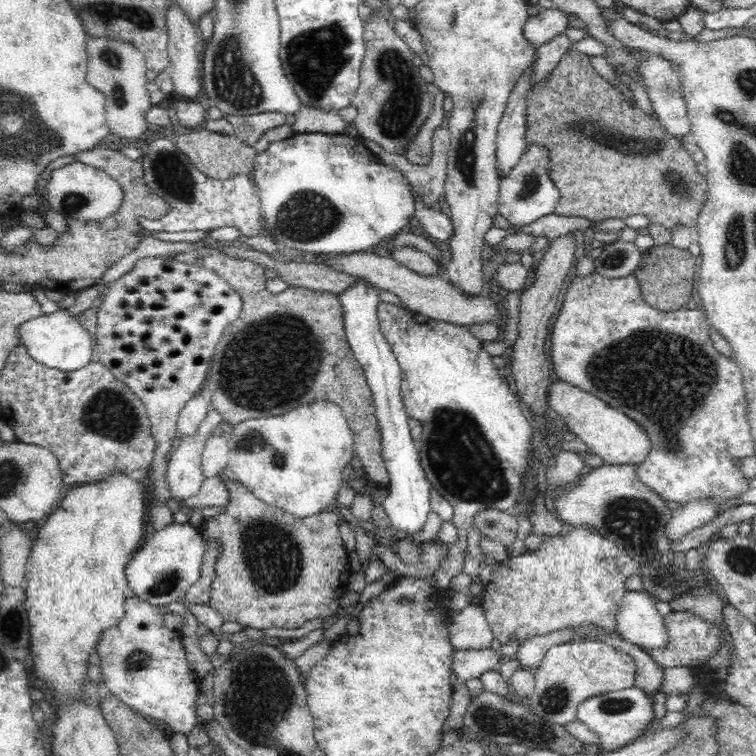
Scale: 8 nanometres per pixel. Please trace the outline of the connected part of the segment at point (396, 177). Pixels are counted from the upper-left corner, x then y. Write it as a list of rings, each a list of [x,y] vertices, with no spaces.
[[[292,133],[283,140],[272,142],[264,152],[256,154],[250,178],[276,242],[312,254],[370,250],[373,245],[385,243],[392,234],[402,230],[414,214],[414,199],[404,176],[366,150],[361,138],[354,139],[346,133]]]

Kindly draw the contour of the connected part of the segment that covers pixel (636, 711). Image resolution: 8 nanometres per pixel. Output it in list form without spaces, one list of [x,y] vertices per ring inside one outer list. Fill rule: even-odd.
[[[634,684],[620,691],[600,692],[596,696],[586,698],[578,704],[575,718],[600,737],[600,744],[604,744],[606,752],[614,752],[620,751],[620,744],[624,746],[632,736],[638,736],[642,732],[642,728],[654,718],[654,711],[646,692],[638,688],[638,684]]]

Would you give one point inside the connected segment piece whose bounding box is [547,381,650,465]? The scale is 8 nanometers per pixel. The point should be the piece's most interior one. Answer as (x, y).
(615, 438)

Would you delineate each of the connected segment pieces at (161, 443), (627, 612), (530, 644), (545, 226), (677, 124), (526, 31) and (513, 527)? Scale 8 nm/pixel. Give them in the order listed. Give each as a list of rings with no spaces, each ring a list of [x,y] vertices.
[[[169,256],[139,258],[130,270],[110,282],[100,296],[101,304],[96,308],[94,330],[96,360],[102,362],[145,405],[151,433],[157,444],[147,476],[154,481],[153,500],[164,505],[171,498],[165,484],[165,473],[168,456],[175,447],[180,412],[194,395],[204,391],[218,341],[222,340],[226,327],[239,317],[243,302],[238,292],[214,271]]]
[[[644,590],[627,591],[618,609],[617,632],[626,642],[639,646],[643,651],[666,646],[666,628],[664,628],[663,617],[658,613],[655,604],[655,598]]]
[[[562,629],[544,636],[535,636],[525,640],[516,652],[518,666],[516,669],[522,669],[533,672],[544,660],[546,653],[554,645],[574,641],[574,631]]]
[[[555,212],[538,220],[532,221],[525,227],[522,227],[519,231],[524,234],[532,236],[544,236],[550,242],[556,237],[566,235],[576,229],[587,229],[590,224],[594,222],[586,220],[586,218],[567,217],[557,215]]]
[[[652,55],[636,66],[636,73],[663,128],[670,135],[683,137],[691,126],[681,91],[681,76],[671,66],[671,61]]]
[[[555,8],[542,9],[539,14],[528,18],[524,24],[522,35],[537,49],[567,29],[566,15],[562,10]]]
[[[488,509],[475,516],[476,530],[492,540],[498,540],[511,550],[518,536],[518,521],[509,511]]]

